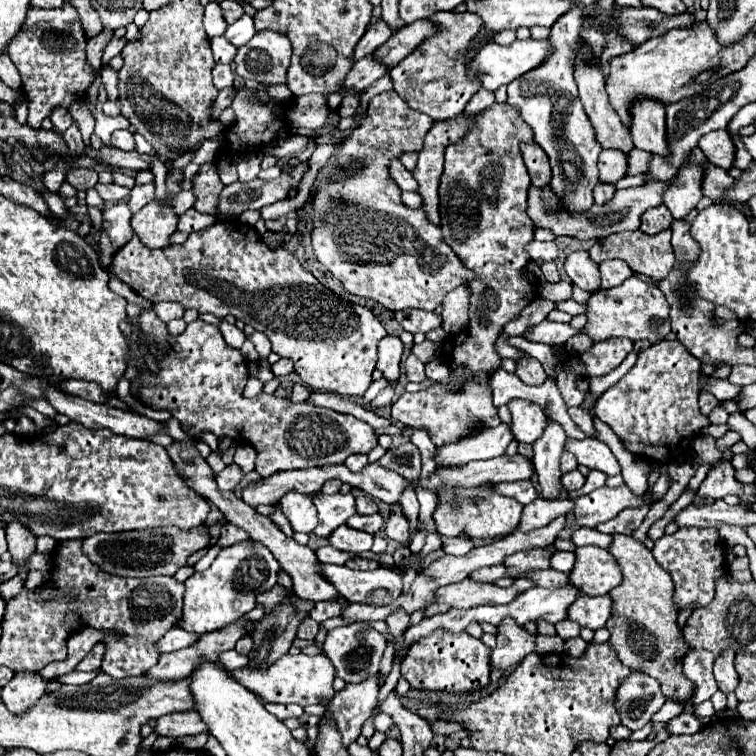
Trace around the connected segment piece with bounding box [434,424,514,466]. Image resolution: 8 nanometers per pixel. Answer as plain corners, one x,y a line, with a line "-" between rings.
498,424
494,428
480,430
478,434
470,434
458,442
438,446
434,460
438,466
456,466
472,460
490,460
502,456
512,438
514,436
510,432
510,426

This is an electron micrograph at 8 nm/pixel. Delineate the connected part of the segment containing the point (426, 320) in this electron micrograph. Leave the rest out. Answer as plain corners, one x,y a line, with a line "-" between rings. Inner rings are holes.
400,310
394,314
396,320
400,322
400,326
406,330
406,332
430,332
430,330
436,330
442,326
442,318
436,314
436,312
424,312
424,310

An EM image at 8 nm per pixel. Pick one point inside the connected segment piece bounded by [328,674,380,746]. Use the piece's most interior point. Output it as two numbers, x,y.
350,708

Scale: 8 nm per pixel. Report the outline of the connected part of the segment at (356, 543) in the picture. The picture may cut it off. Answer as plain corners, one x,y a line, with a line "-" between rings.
346,524
338,526
332,534
330,534
330,544
342,552
354,552
354,554
362,554
362,552
368,552
372,548
372,534
366,534
366,532
360,532
360,530
354,530

